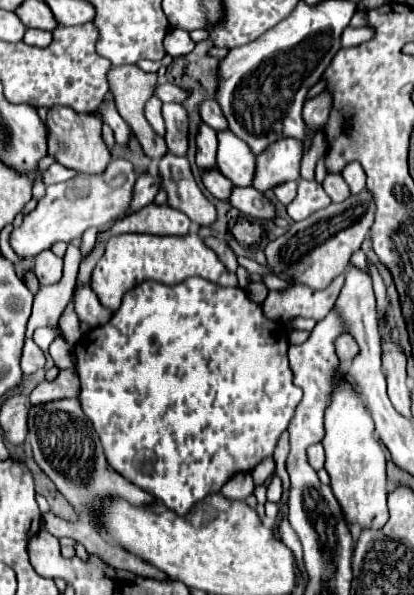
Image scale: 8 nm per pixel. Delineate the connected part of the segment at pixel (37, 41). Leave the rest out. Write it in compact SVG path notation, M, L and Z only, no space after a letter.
M29 29L27 33L25 33L25 37L23 37L23 41L27 43L27 45L35 45L35 47L47 47L49 43L51 43L51 33L47 33L47 31L39 31L39 29Z

